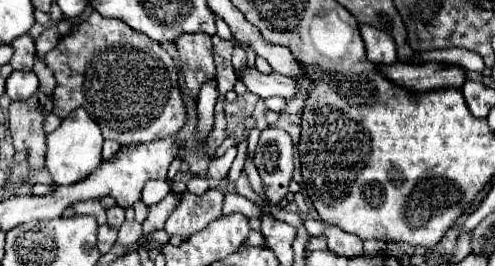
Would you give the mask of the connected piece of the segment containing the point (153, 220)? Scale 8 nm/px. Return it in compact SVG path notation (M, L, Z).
M168 193L162 201L154 203L154 205L150 207L150 213L148 213L146 221L142 223L144 233L152 233L152 231L156 231L156 229L162 229L166 217L178 207L178 201L180 201L180 199L182 199L182 197L176 195L176 193Z

